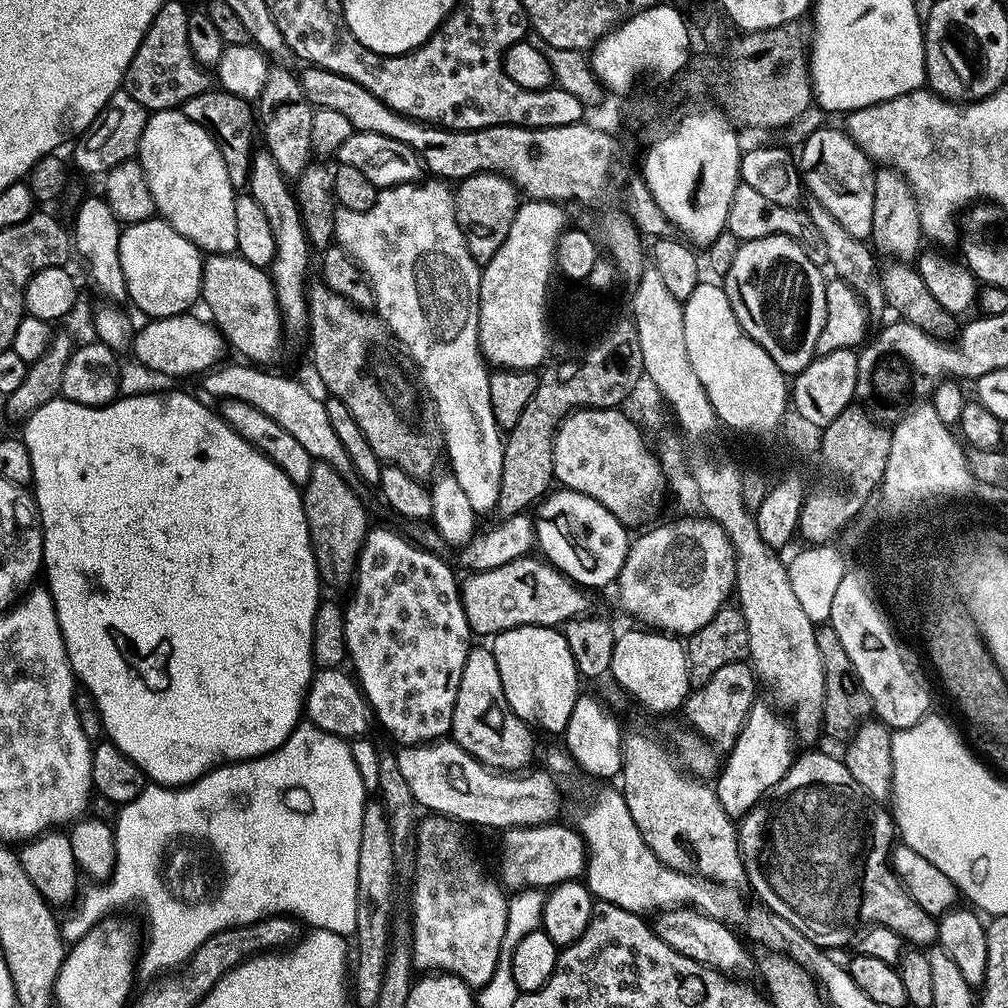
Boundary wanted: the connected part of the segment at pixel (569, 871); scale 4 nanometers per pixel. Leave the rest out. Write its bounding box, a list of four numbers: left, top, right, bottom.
[499,822,588,890]

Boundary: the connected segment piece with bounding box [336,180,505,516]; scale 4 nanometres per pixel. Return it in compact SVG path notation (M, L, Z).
M431 181L381 191L380 200L368 212L337 211L336 240L371 281L377 315L400 341L411 363L418 366L421 387L436 408L446 458L452 466L451 475L460 483L476 514L484 516L499 509L505 441L492 408L492 374L480 346L483 267L470 254L466 238L460 240L456 192L443 181Z

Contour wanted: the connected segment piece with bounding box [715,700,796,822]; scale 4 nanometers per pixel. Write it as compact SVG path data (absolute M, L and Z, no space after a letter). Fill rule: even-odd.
M757 701L752 707L751 714L747 718L746 726L739 734L739 738L731 747L731 752L728 760L725 759L720 775L716 780L716 793L719 796L719 801L722 803L722 808L726 810L726 814L734 822L739 822L748 816L749 811L763 800L770 790L778 783L782 782L782 778L786 776L794 763L794 744L796 738L793 727L780 718L764 701Z

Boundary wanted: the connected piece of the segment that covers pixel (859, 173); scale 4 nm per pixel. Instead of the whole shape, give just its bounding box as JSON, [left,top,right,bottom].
[798,128,877,241]

